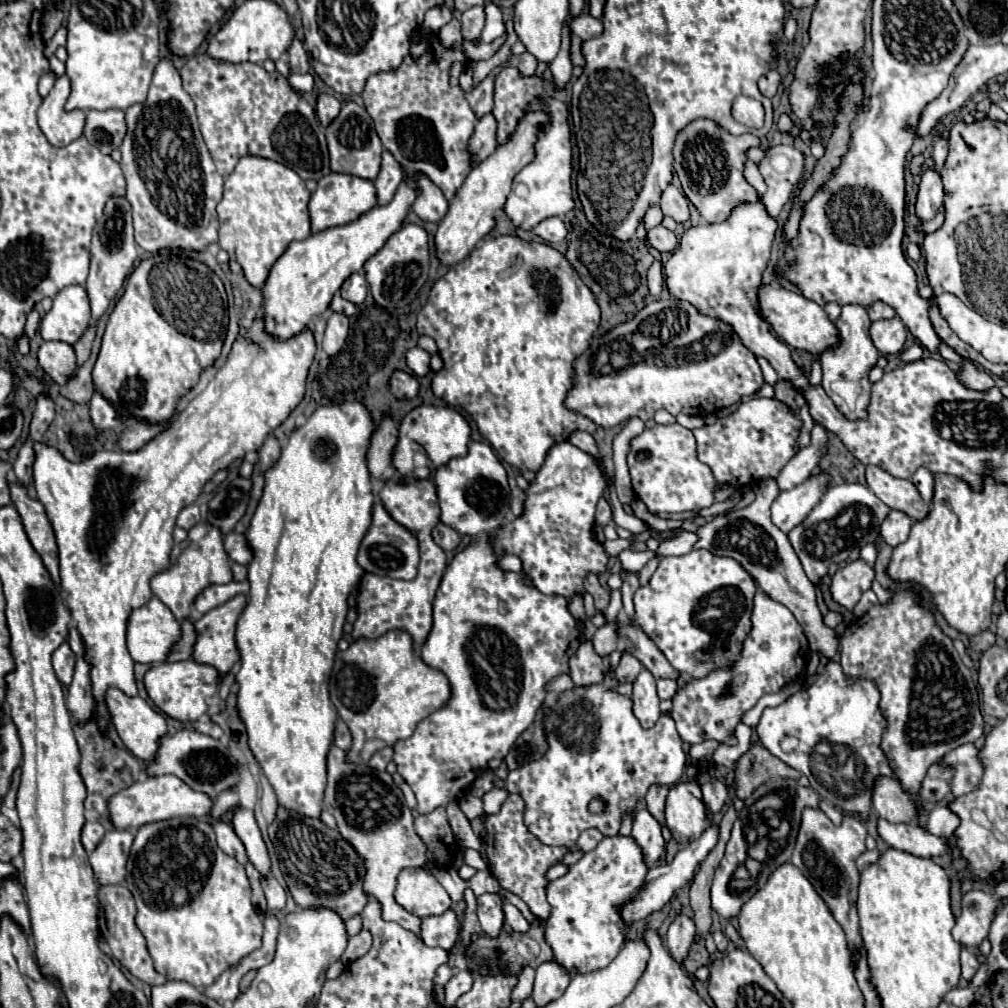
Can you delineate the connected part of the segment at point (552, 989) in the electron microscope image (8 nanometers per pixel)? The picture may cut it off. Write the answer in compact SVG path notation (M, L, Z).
M545 961L535 969L535 987L533 987L533 999L539 1007L543 1007L545 1003L557 999L557 995L561 995L561 991L565 991L565 987L569 985L571 979L571 971L565 969L563 965L559 965L557 961Z

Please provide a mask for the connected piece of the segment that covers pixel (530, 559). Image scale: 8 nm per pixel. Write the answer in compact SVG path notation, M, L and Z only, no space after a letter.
M557 443L549 449L543 467L527 489L523 517L501 525L493 535L493 545L503 553L521 557L523 571L531 577L533 587L547 595L563 595L567 599L583 591L587 573L603 573L607 555L593 537L595 505L607 489L601 461L571 445Z

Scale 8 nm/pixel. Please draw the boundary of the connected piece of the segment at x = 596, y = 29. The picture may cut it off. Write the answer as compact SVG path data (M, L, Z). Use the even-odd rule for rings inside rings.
M583 13L581 17L577 17L571 23L571 27L573 27L573 33L579 35L583 41L593 39L593 37L599 37L603 33L603 23L599 19L591 17L589 13Z

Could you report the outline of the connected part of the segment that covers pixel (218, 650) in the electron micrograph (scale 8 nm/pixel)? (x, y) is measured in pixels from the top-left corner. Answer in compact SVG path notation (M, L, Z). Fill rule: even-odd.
M235 595L227 603L205 613L195 623L197 643L193 659L213 665L221 675L233 669L233 665L239 661L235 645L235 625L245 605L247 597Z

